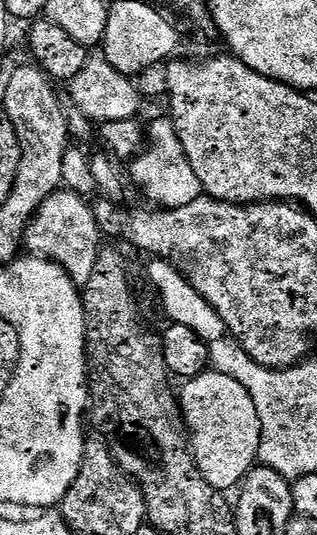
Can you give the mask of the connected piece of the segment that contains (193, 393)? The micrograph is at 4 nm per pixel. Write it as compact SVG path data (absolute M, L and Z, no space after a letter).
M205 371L187 382L184 390L179 390L178 404L190 438L192 456L196 458L196 468L216 489L235 490L244 477L257 464L260 456L260 420L254 399L230 375Z

